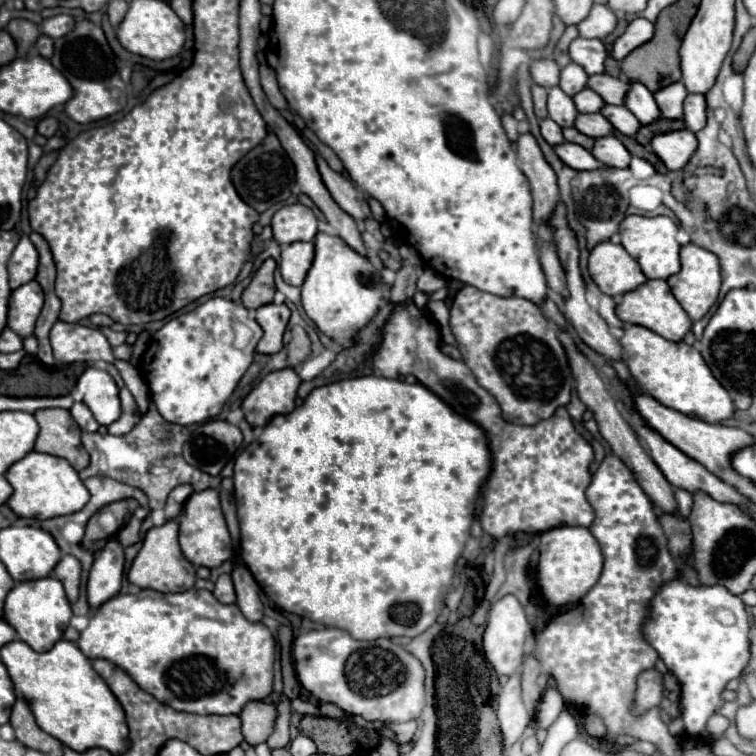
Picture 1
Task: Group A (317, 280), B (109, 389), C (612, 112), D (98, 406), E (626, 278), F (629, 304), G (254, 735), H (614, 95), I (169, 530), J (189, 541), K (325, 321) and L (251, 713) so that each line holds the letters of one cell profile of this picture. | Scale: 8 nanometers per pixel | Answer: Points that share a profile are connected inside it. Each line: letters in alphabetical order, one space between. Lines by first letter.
A K
B D
C
E
F
G L
H
I
J

